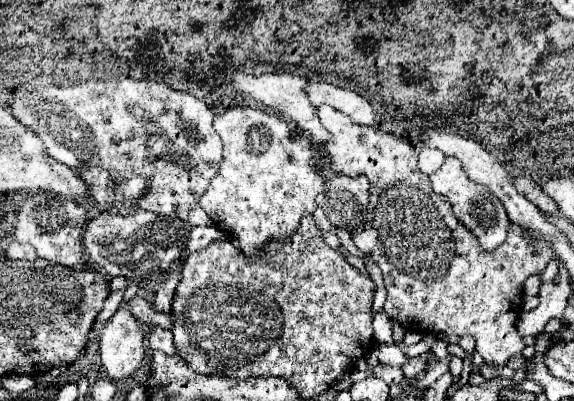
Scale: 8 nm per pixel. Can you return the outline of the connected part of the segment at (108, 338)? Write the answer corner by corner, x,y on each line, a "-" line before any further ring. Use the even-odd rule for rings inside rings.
116,312
104,324
102,334
100,334
100,358
102,358
102,364
112,380
128,378
144,366
144,360
148,356
148,346
144,344
144,336
146,334
142,332
140,322
130,312

